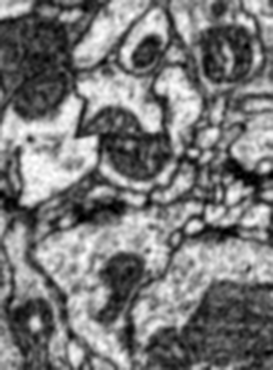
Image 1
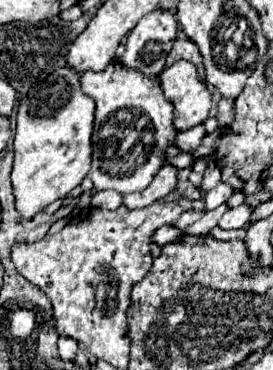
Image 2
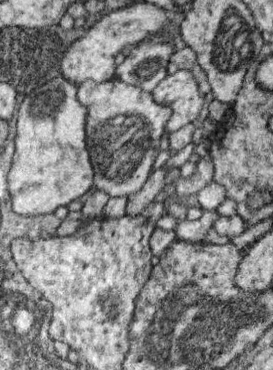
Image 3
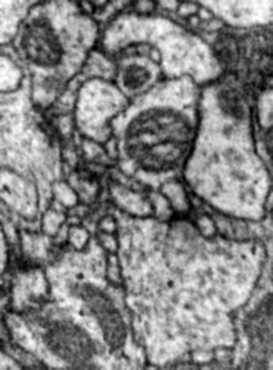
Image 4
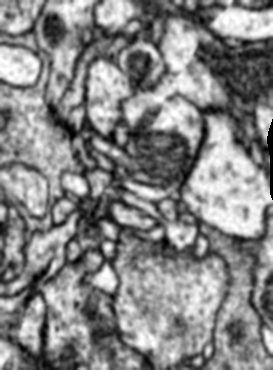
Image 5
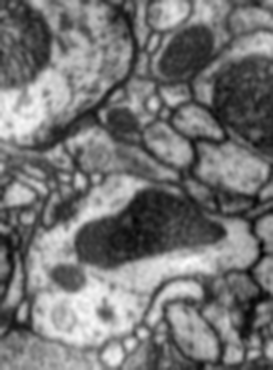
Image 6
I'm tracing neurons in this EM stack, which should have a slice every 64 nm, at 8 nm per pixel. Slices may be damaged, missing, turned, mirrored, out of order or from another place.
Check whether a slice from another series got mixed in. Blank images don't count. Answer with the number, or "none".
6

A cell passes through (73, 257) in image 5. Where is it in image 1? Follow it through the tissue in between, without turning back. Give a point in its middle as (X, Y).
(232, 218)

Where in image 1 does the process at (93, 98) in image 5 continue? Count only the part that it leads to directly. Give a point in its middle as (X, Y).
(183, 104)

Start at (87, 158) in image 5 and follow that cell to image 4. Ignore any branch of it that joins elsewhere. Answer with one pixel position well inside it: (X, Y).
(69, 154)

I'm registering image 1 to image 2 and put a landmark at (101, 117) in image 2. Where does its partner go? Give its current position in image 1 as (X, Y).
(84, 119)

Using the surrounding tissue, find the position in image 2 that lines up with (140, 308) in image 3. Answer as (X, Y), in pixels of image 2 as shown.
(141, 300)

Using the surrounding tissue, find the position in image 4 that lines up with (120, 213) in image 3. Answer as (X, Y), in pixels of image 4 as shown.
(153, 209)

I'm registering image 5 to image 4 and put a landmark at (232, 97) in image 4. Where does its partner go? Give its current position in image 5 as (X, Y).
(227, 112)

